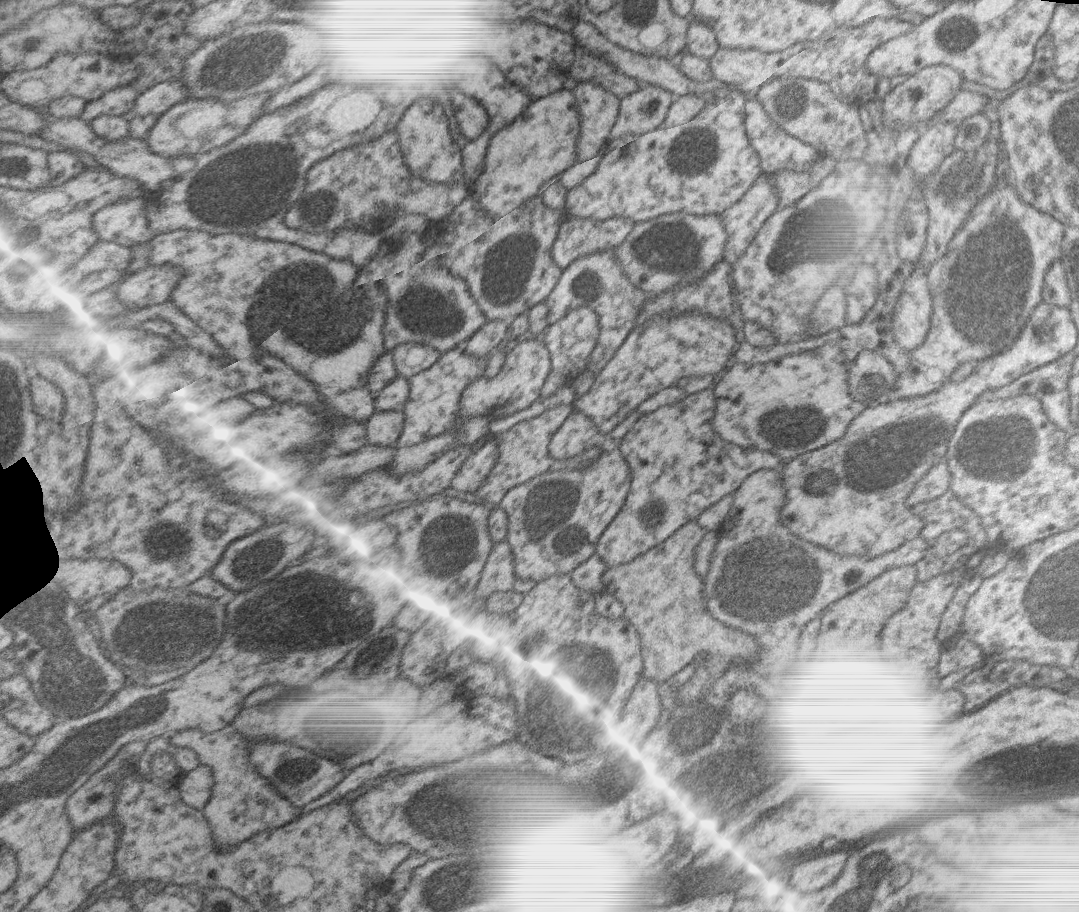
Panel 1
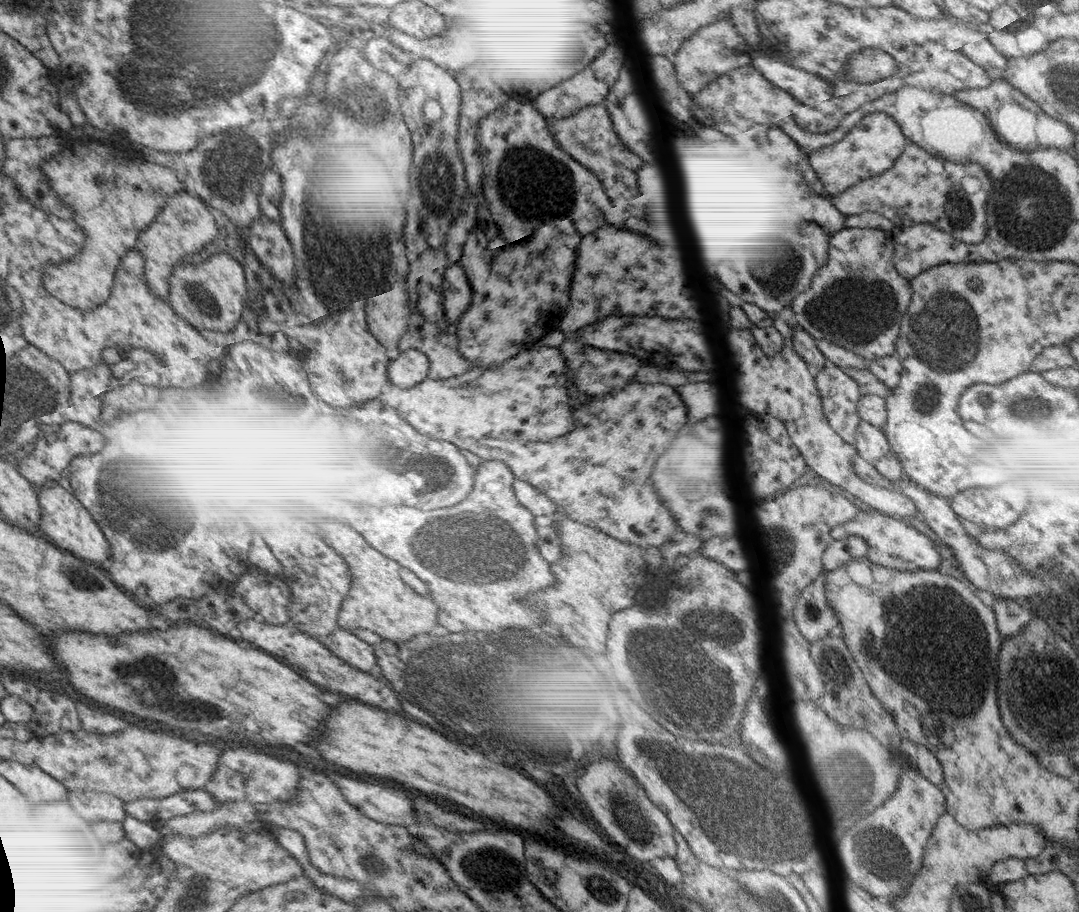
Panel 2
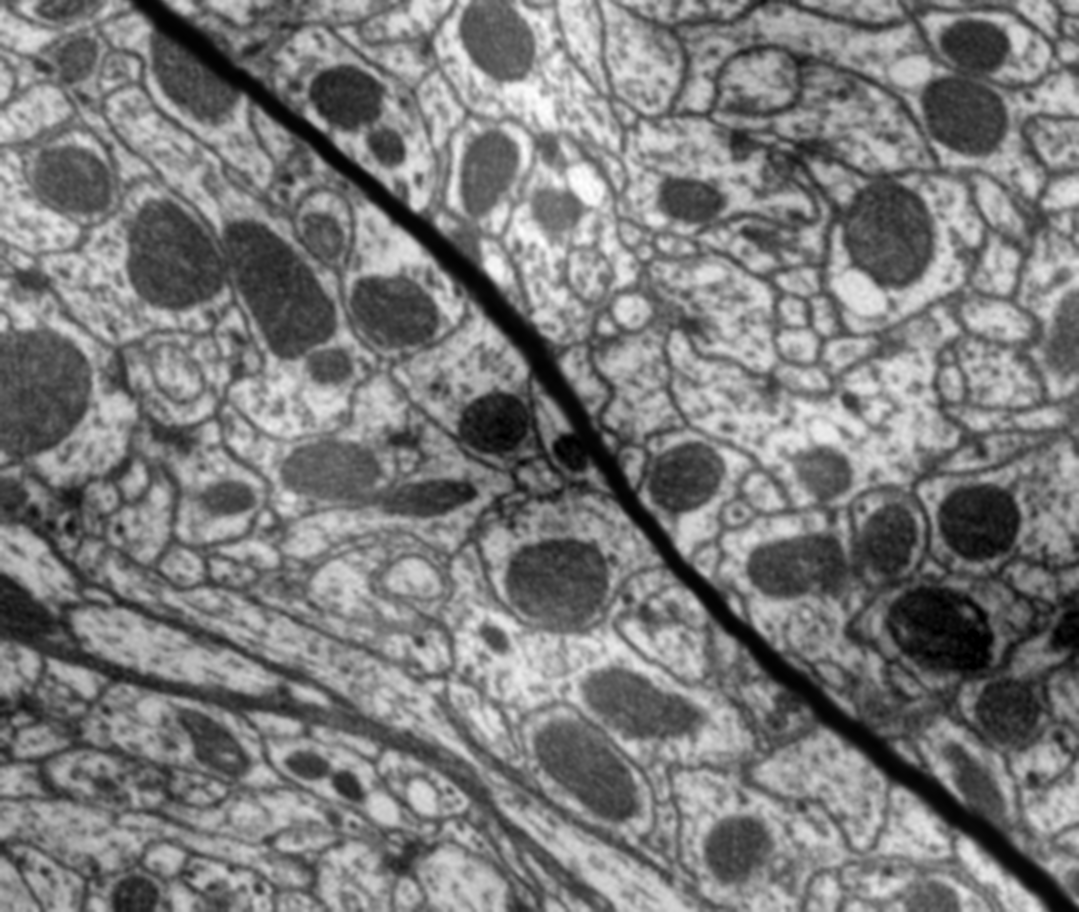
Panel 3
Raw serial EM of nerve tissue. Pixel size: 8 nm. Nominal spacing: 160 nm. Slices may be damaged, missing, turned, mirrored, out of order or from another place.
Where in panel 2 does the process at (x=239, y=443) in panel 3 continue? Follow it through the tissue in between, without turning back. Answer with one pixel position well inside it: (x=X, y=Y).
(x=468, y=550)

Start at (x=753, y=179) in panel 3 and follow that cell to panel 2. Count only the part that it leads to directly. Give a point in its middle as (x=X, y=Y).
(x=771, y=263)

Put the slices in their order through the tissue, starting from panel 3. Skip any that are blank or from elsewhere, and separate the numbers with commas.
3, 1, 2

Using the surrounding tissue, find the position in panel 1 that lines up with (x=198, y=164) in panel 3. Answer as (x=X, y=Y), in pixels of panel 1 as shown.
(x=990, y=363)

